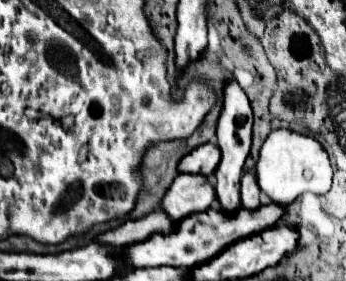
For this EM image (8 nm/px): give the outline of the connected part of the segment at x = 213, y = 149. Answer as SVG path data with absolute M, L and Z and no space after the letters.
M205 143L197 149L193 149L189 155L183 157L179 171L181 173L201 173L201 175L211 175L219 163L221 151L213 143Z

